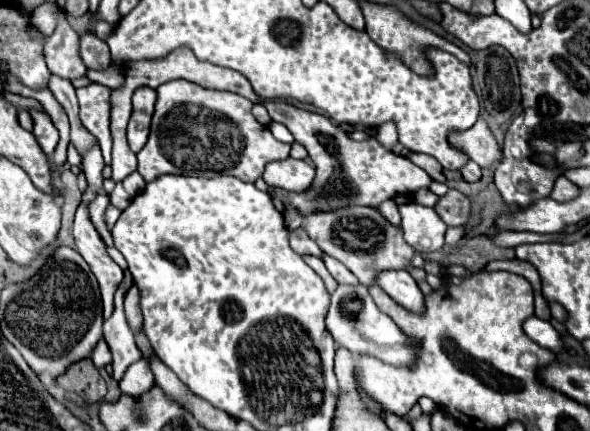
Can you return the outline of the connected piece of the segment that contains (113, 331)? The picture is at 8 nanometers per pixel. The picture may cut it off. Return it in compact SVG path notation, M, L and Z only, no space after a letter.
M129 270L124 271L124 277L114 295L114 311L109 320L105 320L103 336L111 348L113 354L113 378L119 382L125 374L127 366L141 360L143 354L135 344L133 332L127 330L125 324L124 297L127 291L134 284Z

